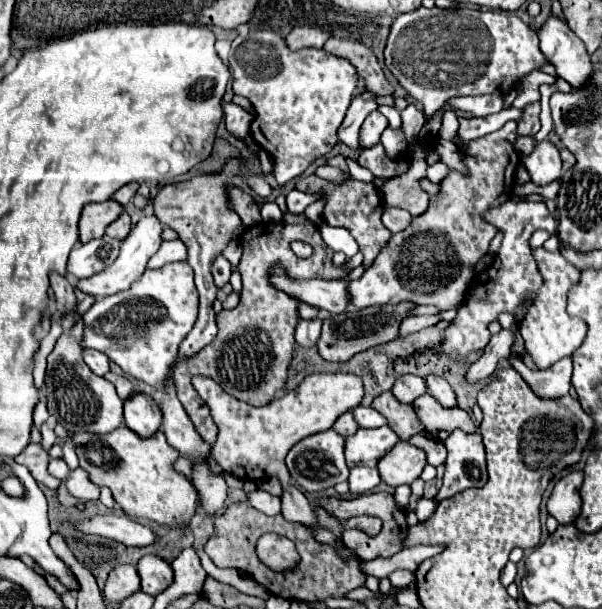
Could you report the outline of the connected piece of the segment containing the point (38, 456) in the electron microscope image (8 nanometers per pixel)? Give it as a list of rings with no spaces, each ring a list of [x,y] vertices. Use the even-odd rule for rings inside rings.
[[[29,444],[29,446],[15,458],[15,462],[27,466],[27,470],[31,472],[31,476],[33,476],[39,484],[43,484],[43,486],[47,486],[47,488],[51,488],[51,490],[57,490],[57,488],[59,488],[61,480],[53,478],[53,476],[47,472],[49,452],[47,452],[41,444]]]

